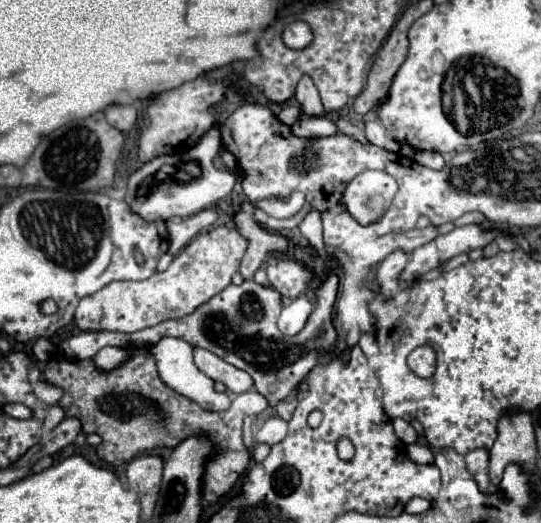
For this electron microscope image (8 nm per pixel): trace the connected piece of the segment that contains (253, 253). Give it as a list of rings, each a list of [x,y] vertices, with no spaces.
[[[243,203],[241,211],[235,215],[235,225],[249,239],[247,253],[241,261],[241,275],[243,279],[253,279],[253,273],[265,263],[265,257],[269,253],[285,253],[287,251],[287,237],[275,235],[265,231],[255,219],[253,219],[253,205]]]

